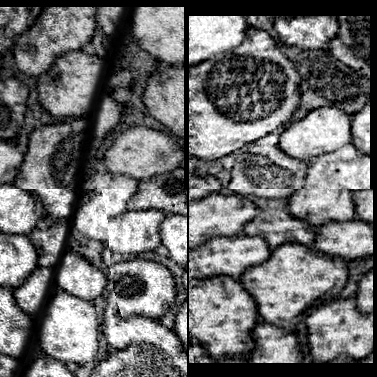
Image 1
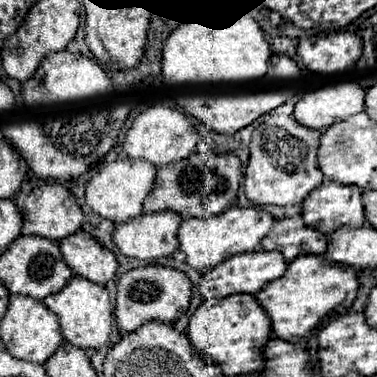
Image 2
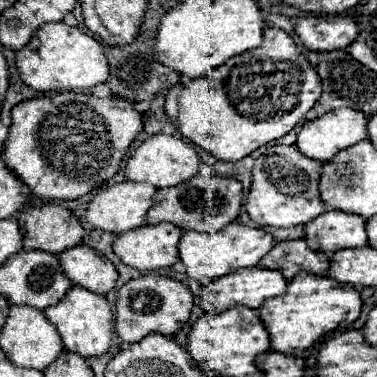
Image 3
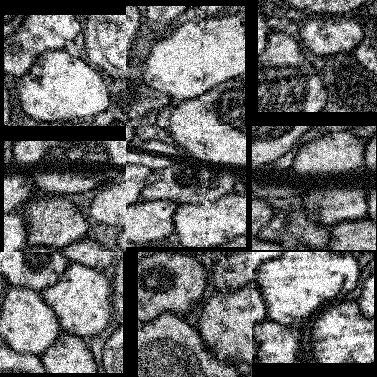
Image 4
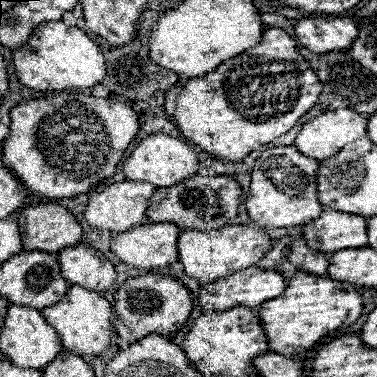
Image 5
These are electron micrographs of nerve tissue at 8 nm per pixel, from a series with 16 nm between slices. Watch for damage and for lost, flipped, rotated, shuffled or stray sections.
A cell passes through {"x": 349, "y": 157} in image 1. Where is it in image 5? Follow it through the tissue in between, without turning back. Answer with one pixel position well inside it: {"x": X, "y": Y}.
{"x": 360, "y": 180}

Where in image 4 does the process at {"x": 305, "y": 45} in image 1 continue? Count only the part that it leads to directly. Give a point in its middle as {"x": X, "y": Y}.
{"x": 342, "y": 36}

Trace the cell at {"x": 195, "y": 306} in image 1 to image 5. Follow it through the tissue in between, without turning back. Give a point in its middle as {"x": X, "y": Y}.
{"x": 222, "y": 346}

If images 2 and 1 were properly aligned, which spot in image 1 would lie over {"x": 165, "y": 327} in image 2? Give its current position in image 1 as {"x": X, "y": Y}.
{"x": 150, "y": 323}

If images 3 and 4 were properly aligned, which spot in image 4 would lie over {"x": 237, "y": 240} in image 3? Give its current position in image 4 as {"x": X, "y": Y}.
{"x": 233, "y": 209}

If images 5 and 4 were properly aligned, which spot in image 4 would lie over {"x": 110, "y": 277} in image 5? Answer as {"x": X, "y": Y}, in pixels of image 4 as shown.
{"x": 109, "y": 252}

